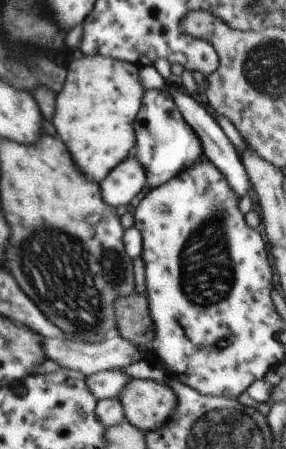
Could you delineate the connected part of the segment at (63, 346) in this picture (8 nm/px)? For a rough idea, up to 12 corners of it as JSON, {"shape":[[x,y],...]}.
{"shape":[[117,337],[45,338],[46,357],[87,377],[151,359]]}

